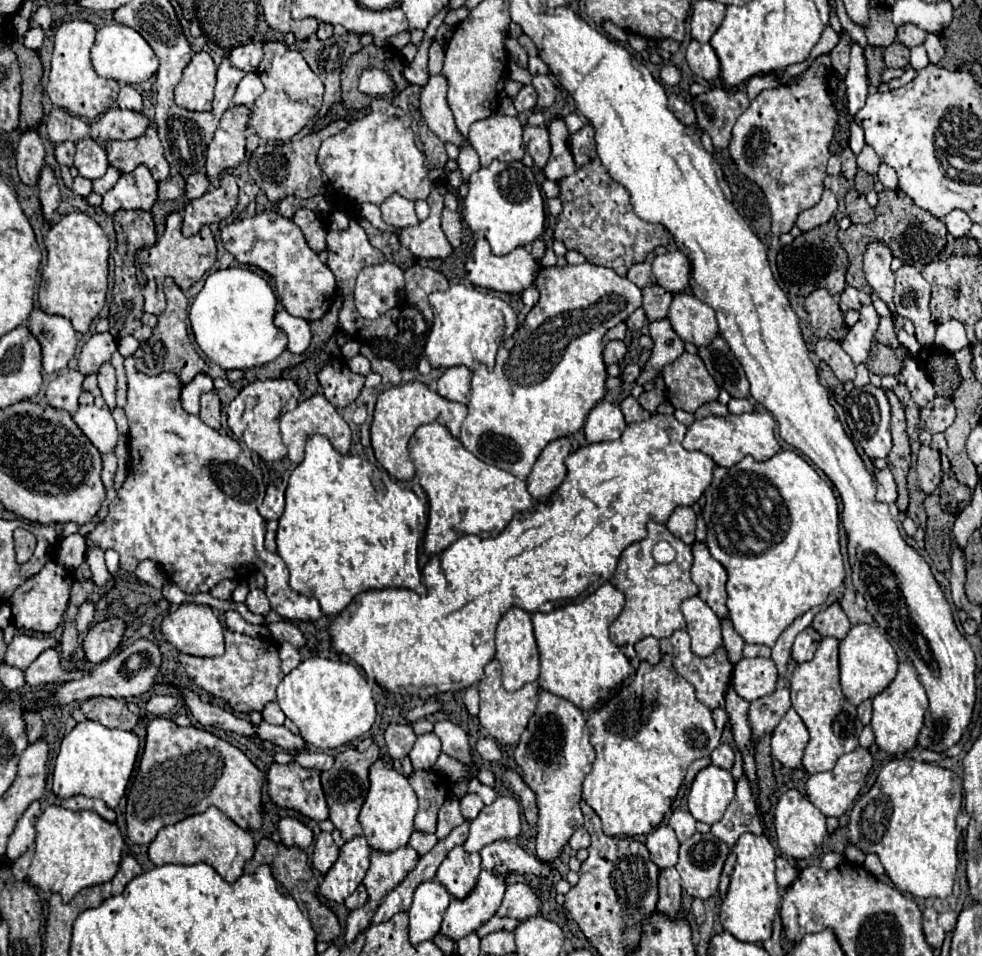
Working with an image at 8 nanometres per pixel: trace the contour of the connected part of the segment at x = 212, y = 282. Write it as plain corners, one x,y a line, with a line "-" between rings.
248,268
212,272
190,306
190,324
200,350
224,370
256,368
278,358
288,344
286,334
274,326
276,294
272,286

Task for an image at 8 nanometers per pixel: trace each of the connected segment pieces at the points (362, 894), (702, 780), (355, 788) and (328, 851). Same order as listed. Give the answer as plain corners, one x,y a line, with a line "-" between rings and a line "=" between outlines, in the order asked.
360,884
360,886
344,900
344,904
346,904
346,908
360,908
360,906
366,904
366,900
368,900
368,892
366,892
366,888
=
708,766
700,770
688,792
690,814
706,824
714,824
734,800
734,780
728,770
=
376,744
372,748
368,748
366,752
358,752
356,748
348,748
348,750
334,756
334,766
330,770
322,772
322,788
326,794
328,808
330,808
330,820
340,830
344,840
352,840
354,836
362,834
358,814
360,814
360,806
364,804
368,788
370,788
368,770
378,756
380,756
380,750
=
320,832
314,844
314,854
312,854
312,866
318,868
322,874
326,874
332,864
338,860
338,846
332,840
332,834

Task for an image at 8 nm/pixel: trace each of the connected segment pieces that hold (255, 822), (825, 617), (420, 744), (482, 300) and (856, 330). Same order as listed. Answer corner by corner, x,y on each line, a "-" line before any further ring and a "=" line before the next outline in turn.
154,718
146,728
146,746
128,792
128,838
136,844
150,844
162,826
176,824
210,806
220,808
244,830
258,830
262,826
262,786
264,772
230,742
202,728
180,728
172,720
=
830,604
826,610
818,612
812,620
812,628
816,628
822,636
834,636
838,640
842,640
848,630
850,630
850,620
844,614
844,610
840,608
840,604
=
434,732
418,736
414,748
410,750
410,760
414,770
432,770
436,758
440,754
440,740
=
451,284
448,292
434,292
430,296
430,306
434,310
434,320
424,348
430,366
474,368
476,364
486,364
489,370
493,370
496,350
516,330
514,310
485,289
463,284
=
864,306
860,310
860,320
850,328
848,336
842,340
842,348
850,354
854,364
862,364
868,358
870,352
870,344
874,340
874,332
878,328
878,312
874,310
874,306

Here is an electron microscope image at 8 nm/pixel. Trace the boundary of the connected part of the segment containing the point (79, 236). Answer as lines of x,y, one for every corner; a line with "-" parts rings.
72,212
62,216
62,220
48,230
44,246
48,252
48,260
42,270
44,288
38,296
40,310
52,316
68,318
76,332
86,334
92,320
98,316
106,302
110,256
108,236
90,216
86,216
84,212

